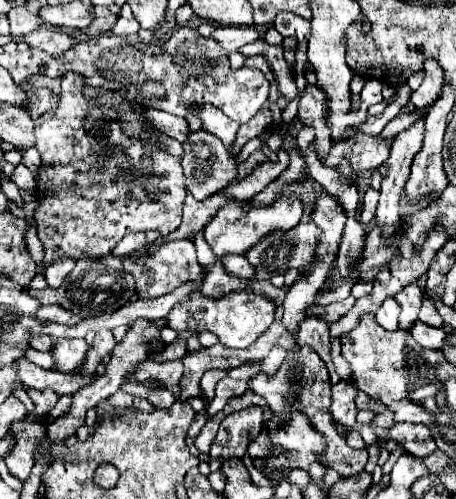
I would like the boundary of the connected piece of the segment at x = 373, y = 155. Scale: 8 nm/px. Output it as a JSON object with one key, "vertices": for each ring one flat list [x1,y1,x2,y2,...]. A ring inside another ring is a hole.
{"vertices":[[357,134,349,142,345,142,343,150,337,150,337,146,333,146,333,150,327,156,325,166,335,168,337,162,341,160,341,156,347,156,357,172,365,172,369,168,379,168,383,164,383,160,389,156,391,144,393,144,393,138,383,138,381,134,377,134,377,136]]}

